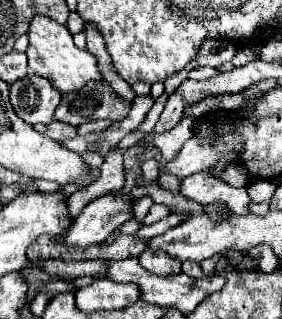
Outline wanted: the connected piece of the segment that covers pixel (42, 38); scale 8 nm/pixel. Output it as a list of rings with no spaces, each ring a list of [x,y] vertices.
[[[35,16],[33,24],[29,28],[29,48],[27,48],[27,56],[29,56],[29,68],[33,74],[47,78],[55,90],[59,90],[61,94],[67,92],[77,92],[81,90],[89,80],[103,80],[99,68],[97,68],[97,58],[87,52],[87,50],[79,50],[73,44],[73,36],[71,32],[57,24],[55,20],[49,20],[45,16]]]

